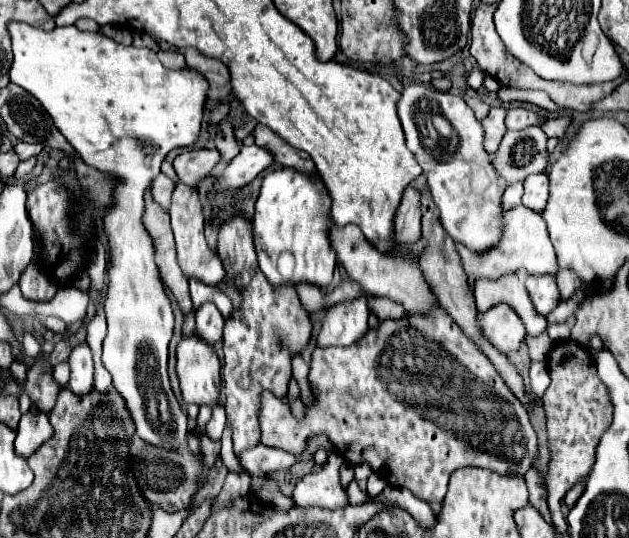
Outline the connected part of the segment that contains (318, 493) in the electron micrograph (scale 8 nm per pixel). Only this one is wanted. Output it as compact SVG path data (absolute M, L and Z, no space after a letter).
M331 455L321 471L307 473L303 479L299 479L293 491L295 503L299 507L323 507L323 509L337 509L349 505L347 491L339 481L341 463L343 457Z

